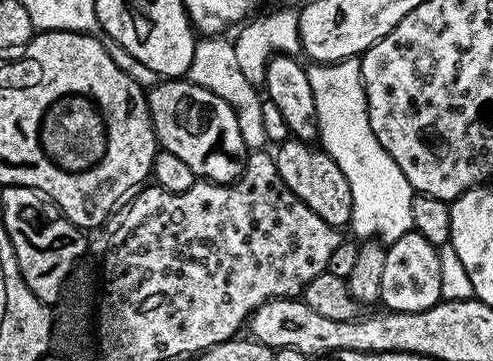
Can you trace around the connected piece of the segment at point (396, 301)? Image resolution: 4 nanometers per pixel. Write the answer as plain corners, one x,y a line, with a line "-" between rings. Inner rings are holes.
409,231
385,247
380,302
390,311
419,313
442,302
441,253
417,231

